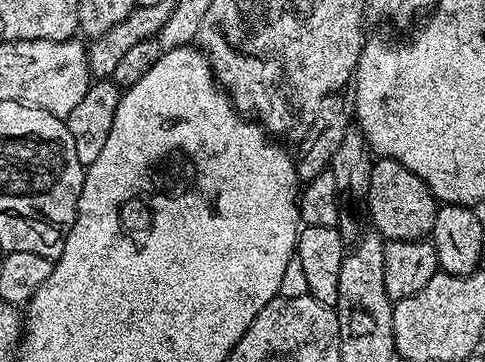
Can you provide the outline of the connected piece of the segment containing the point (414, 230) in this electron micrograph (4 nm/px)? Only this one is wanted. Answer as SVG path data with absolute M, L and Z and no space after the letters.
M395 159L373 160L371 169L371 188L368 189L366 210L368 219L372 222L373 230L377 231L383 239L389 241L412 241L425 239L433 232L439 202L412 169L406 169Z

